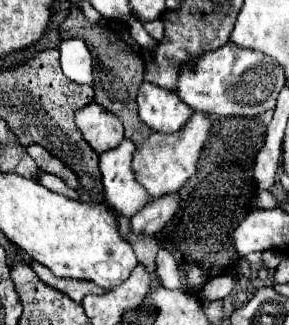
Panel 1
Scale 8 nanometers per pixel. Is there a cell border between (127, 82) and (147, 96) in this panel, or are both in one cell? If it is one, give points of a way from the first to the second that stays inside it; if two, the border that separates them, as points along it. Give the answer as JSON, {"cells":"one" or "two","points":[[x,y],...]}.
{"cells":"two","points":[[144,81],[139,86],[136,97],[136,103],[139,118],[142,120],[142,123],[145,123],[146,127],[149,127],[152,131]]}

